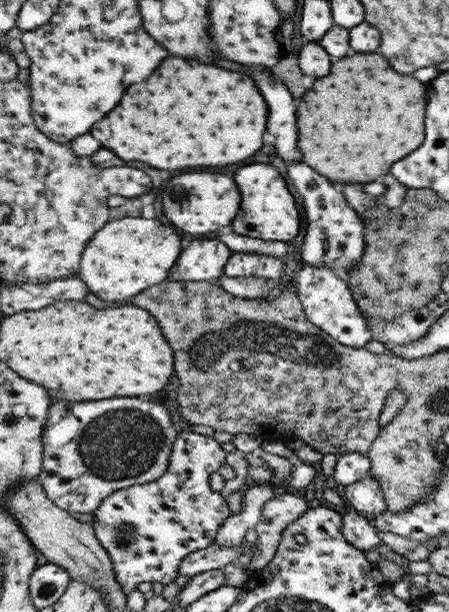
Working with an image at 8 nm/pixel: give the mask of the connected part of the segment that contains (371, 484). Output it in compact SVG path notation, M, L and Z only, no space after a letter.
M370 475L357 483L348 484L343 494L351 506L364 515L376 515L388 508L379 481Z

